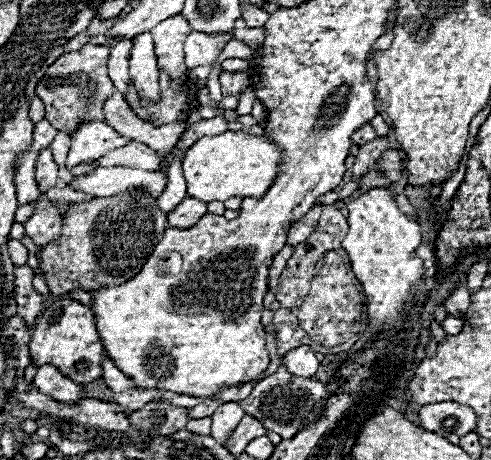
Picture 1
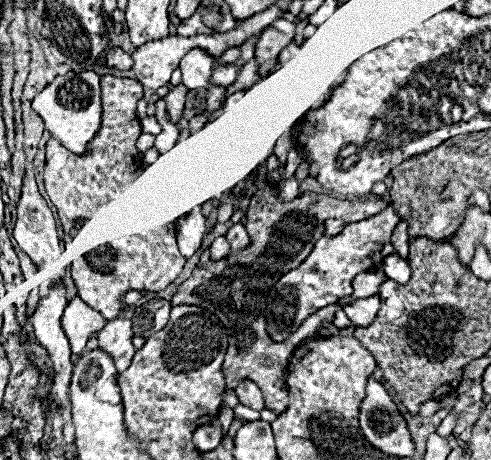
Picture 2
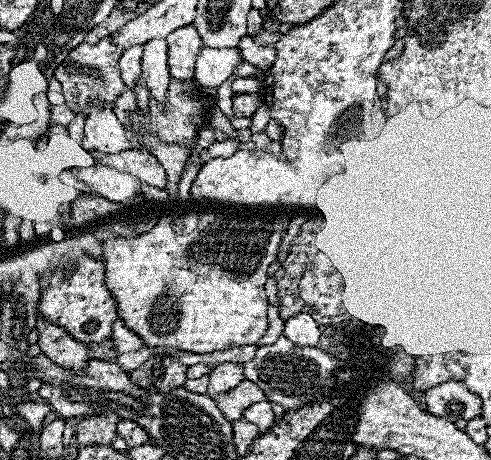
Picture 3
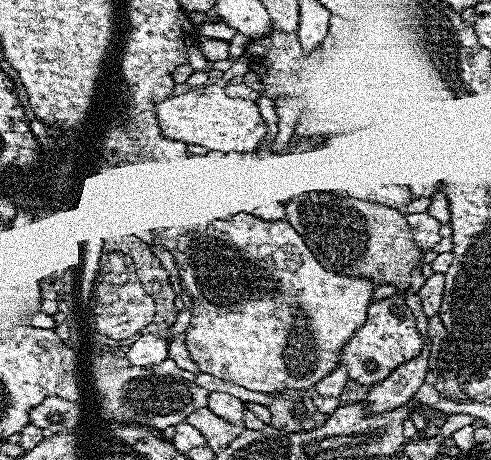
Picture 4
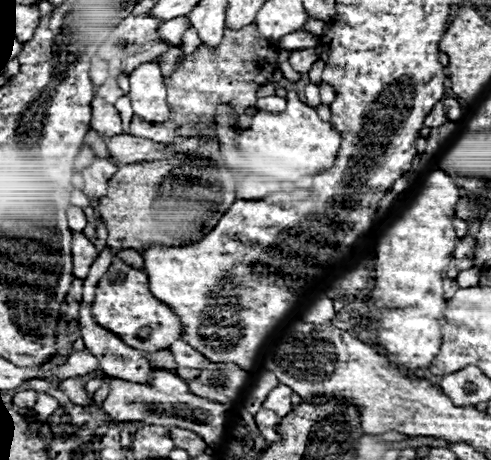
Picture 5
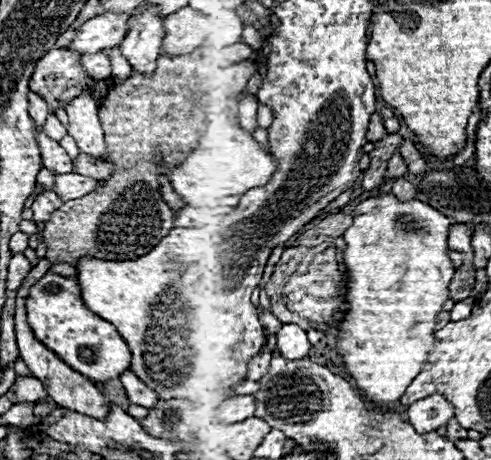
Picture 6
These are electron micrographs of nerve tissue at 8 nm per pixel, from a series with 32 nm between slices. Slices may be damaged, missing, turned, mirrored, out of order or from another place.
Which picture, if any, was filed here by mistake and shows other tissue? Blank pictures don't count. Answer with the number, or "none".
2

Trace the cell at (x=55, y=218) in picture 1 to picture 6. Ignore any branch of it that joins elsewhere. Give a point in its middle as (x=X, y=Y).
(x=47, y=202)

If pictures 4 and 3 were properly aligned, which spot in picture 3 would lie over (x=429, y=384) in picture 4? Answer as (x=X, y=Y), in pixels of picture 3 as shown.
(x=31, y=344)

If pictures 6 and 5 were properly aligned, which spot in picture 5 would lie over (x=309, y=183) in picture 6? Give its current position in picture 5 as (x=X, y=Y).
(x=370, y=160)

